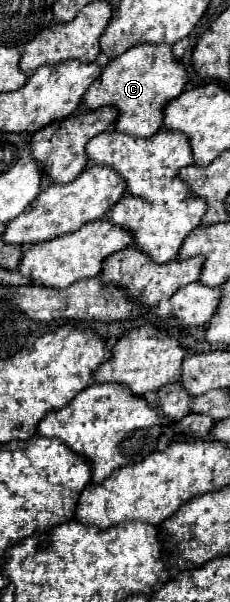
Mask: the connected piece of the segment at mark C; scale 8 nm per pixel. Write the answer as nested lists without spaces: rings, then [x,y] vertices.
[[[137,45],[119,59],[111,59],[101,77],[95,79],[91,89],[83,95],[83,105],[89,109],[115,105],[119,107],[119,117],[115,121],[117,131],[135,137],[151,137],[163,127],[165,105],[183,93],[187,81],[187,69],[173,55],[171,45]]]

